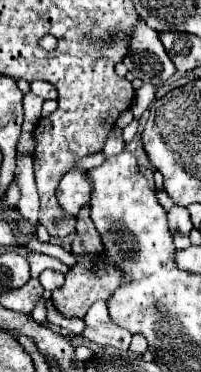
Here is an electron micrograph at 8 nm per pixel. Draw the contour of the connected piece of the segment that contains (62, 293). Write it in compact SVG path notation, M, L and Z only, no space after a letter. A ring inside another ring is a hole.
M87 256L77 258L77 264L65 278L65 284L51 294L53 306L63 316L83 318L95 300L107 300L109 294L115 292L121 280L121 272L117 272L111 264L105 264L105 256L101 256L103 264L93 264Z

